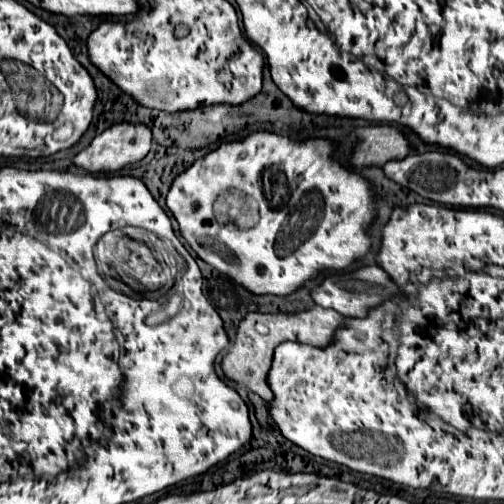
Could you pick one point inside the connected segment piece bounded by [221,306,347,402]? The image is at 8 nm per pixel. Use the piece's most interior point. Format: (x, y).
(248, 362)

